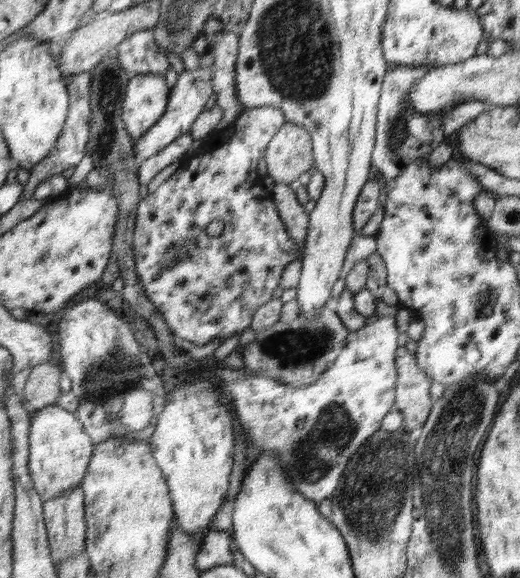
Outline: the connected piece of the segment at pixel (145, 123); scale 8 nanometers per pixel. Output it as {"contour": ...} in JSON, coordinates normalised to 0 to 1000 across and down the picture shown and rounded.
{"contour":[[[263,128],[248,138],[235,182],[238,221],[256,242],[313,202],[329,152],[306,128]]]}

